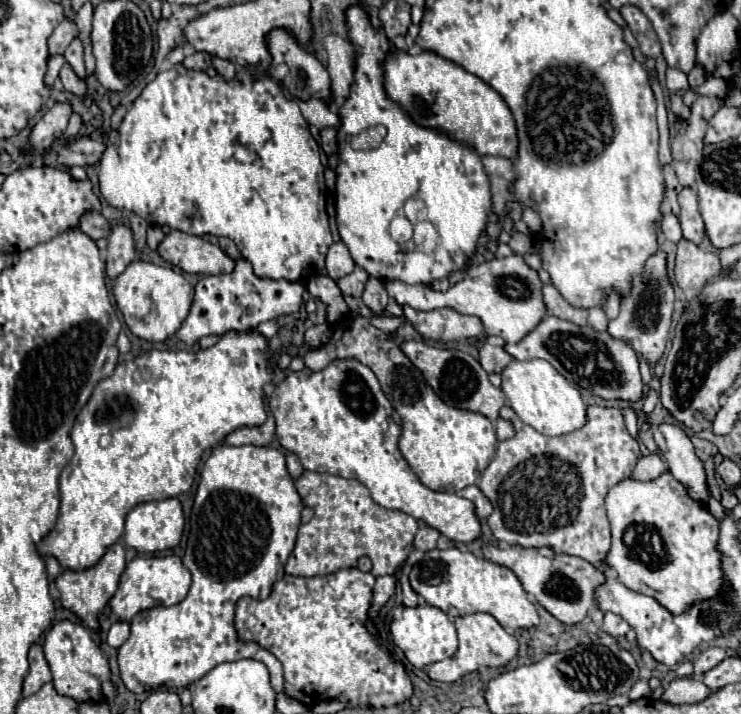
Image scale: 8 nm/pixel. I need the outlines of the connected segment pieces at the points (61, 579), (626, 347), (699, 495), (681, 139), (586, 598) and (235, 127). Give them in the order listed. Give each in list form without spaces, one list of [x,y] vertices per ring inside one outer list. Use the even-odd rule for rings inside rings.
[[[120,542],[112,544],[104,556],[98,560],[98,564],[94,564],[92,568],[86,570],[64,570],[62,574],[58,574],[58,578],[54,580],[58,592],[60,592],[60,602],[64,608],[70,608],[72,612],[76,612],[84,624],[92,630],[98,630],[98,612],[102,612],[110,600],[110,596],[114,596],[116,588],[118,588],[118,580],[120,574],[126,568],[126,560],[124,560],[124,546]]]
[[[546,314],[544,320],[518,344],[508,344],[506,352],[516,360],[548,360],[568,382],[590,390],[604,400],[638,402],[644,396],[644,384],[638,370],[638,356],[626,340],[612,338],[608,330],[600,332],[592,326],[578,326],[558,316]]]
[[[642,412],[640,422],[644,422],[644,418],[652,422],[654,440],[662,456],[666,458],[672,476],[686,488],[692,500],[696,500],[700,506],[706,506],[710,498],[710,490],[706,484],[706,472],[704,472],[702,460],[694,454],[694,446],[690,438],[678,426],[656,420],[654,414],[646,416]]]
[[[698,96],[690,106],[690,116],[682,122],[672,142],[672,168],[680,184],[694,184],[694,170],[702,162],[704,130],[710,116],[714,116],[720,106],[720,98],[708,96]]]
[[[484,546],[484,558],[506,566],[512,570],[518,580],[522,582],[524,590],[536,598],[538,604],[542,604],[554,618],[558,618],[562,624],[578,624],[582,622],[592,608],[596,608],[596,588],[606,582],[606,576],[600,568],[594,570],[594,566],[578,556],[568,554],[556,554],[550,548],[522,548],[522,546]]]
[[[182,64],[172,66],[170,70],[160,72],[144,90],[142,94],[134,100],[134,104],[128,108],[120,128],[118,128],[118,140],[106,152],[100,160],[100,170],[98,170],[98,182],[100,182],[100,194],[104,200],[118,208],[118,210],[128,210],[138,216],[142,216],[148,224],[158,224],[158,226],[170,226],[176,230],[182,230],[186,234],[194,236],[204,236],[204,234],[214,234],[214,236],[226,236],[236,242],[238,250],[242,256],[252,264],[254,274],[260,278],[272,278],[272,280],[290,280],[290,282],[304,282],[306,278],[320,274],[324,270],[324,258],[326,252],[332,244],[332,232],[330,232],[330,222],[328,214],[324,208],[324,166],[320,162],[320,146],[312,138],[308,130],[308,122],[302,118],[300,108],[294,100],[288,100],[282,92],[282,86],[274,82],[272,78],[260,76],[254,68],[238,68],[236,78],[226,82],[222,76],[210,78],[204,72],[188,70]]]

